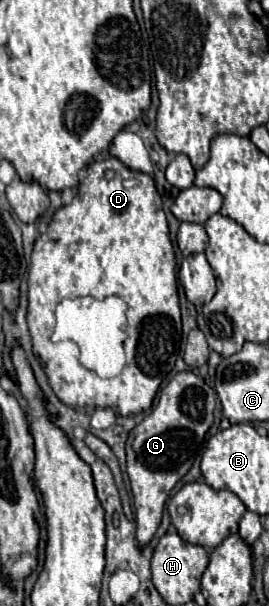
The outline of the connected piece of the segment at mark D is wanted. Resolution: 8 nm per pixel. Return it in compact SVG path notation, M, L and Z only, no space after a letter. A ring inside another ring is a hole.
M116 157L92 161L74 201L60 207L50 229L36 239L28 275L32 351L42 361L50 387L62 403L74 409L86 407L86 411L112 409L120 417L152 407L160 383L176 363L182 341L174 269L176 257L154 179L128 169ZM66 297L68 301L62 301ZM92 333L126 337L126 365L118 377L100 379L96 371L84 369L80 341L88 341Z

